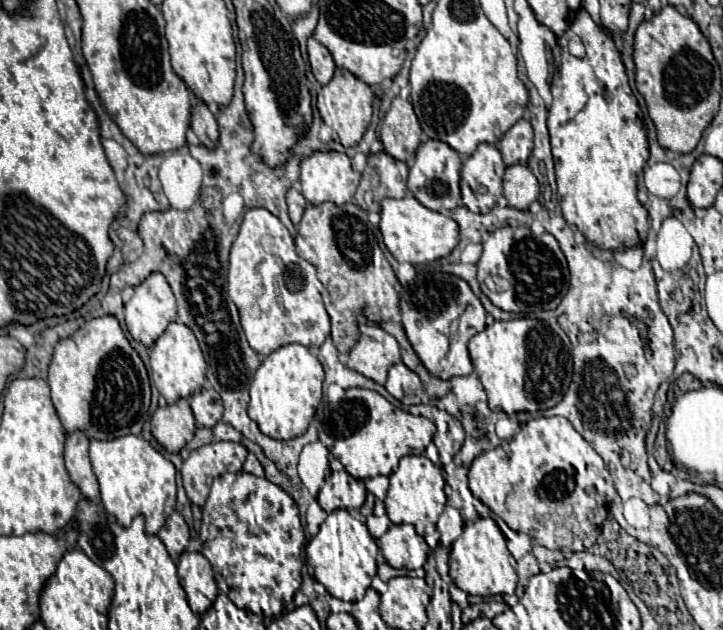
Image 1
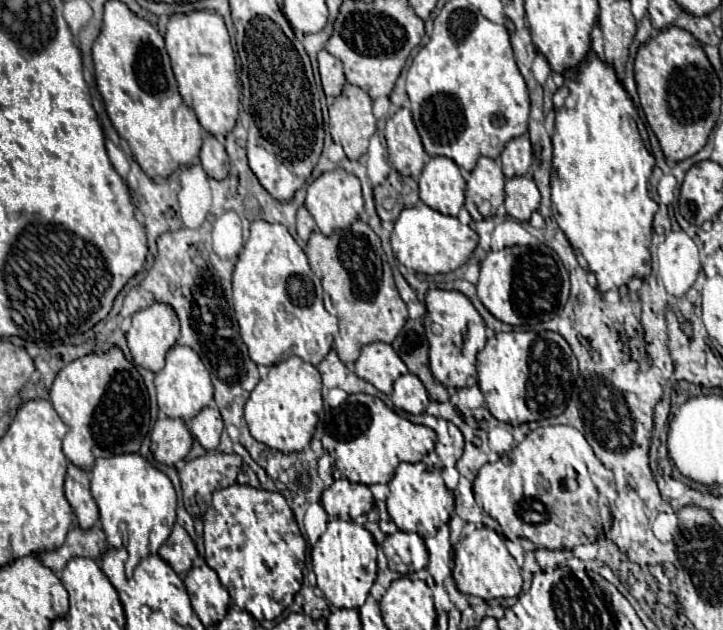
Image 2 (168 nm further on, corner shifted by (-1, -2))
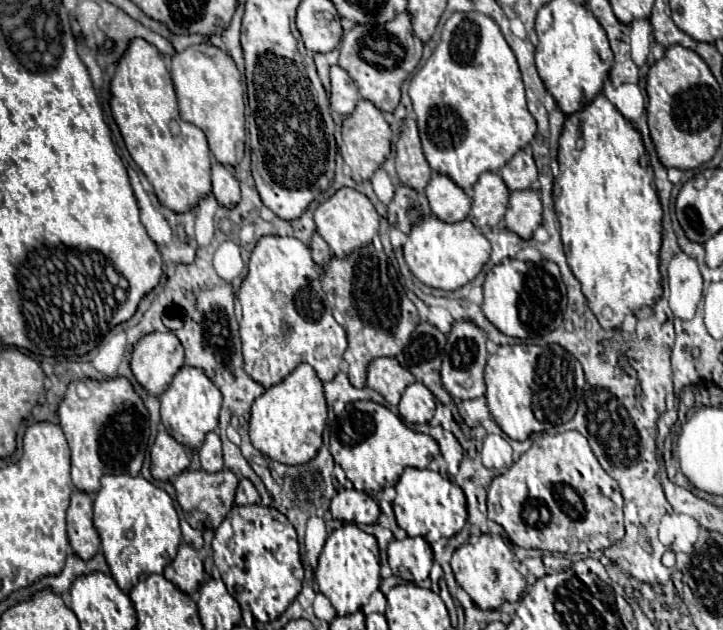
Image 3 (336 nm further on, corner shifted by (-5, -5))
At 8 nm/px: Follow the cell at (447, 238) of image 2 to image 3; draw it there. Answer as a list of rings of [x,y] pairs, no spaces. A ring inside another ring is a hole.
[[[435,216],[419,220],[403,244],[403,254],[409,270],[427,286],[443,288],[443,290],[457,290],[471,282],[489,260],[491,246],[487,238],[469,222],[453,222],[447,224]]]

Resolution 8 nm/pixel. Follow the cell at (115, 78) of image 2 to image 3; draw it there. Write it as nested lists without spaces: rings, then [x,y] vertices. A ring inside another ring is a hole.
[[[133,38],[115,64],[115,76],[111,80],[111,112],[131,158],[151,182],[161,204],[175,212],[187,212],[211,192],[211,156],[207,138],[197,126],[179,120],[177,94],[165,58],[143,38]],[[173,120],[179,122],[179,132],[173,130]]]

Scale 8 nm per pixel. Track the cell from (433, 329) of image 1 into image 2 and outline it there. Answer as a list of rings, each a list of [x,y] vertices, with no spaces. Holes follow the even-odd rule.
[[[431,289],[427,293],[427,315],[423,317],[423,325],[429,339],[429,359],[431,371],[439,383],[445,387],[471,387],[477,385],[477,369],[475,359],[477,353],[485,347],[485,323],[471,301],[459,291],[441,291]]]

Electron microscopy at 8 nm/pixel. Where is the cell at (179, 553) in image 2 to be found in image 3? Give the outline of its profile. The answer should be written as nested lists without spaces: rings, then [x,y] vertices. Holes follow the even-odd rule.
[[[183,542],[177,550],[177,556],[167,564],[163,574],[165,574],[167,580],[171,580],[183,592],[191,594],[199,588],[199,584],[203,580],[203,562],[197,556],[195,548],[187,546]]]

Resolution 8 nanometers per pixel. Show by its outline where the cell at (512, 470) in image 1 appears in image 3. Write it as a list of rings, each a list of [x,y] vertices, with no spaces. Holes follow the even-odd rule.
[[[575,430],[539,436],[505,474],[499,474],[491,480],[487,488],[487,508],[489,520],[501,524],[509,540],[521,548],[539,548],[561,554],[589,554],[595,550],[605,550],[623,538],[621,490],[597,462],[587,438]]]

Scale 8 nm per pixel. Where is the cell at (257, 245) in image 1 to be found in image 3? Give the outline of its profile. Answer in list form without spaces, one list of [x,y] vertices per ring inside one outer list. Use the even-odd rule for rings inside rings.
[[[291,236],[259,238],[251,252],[237,304],[241,308],[239,328],[245,370],[263,388],[281,382],[303,362],[313,366],[323,382],[337,374],[347,348],[347,334],[331,314],[331,304],[321,288],[321,272],[311,260],[307,244]]]

